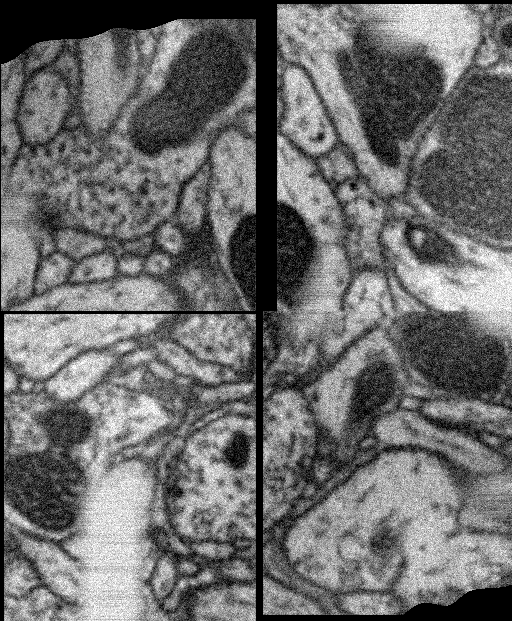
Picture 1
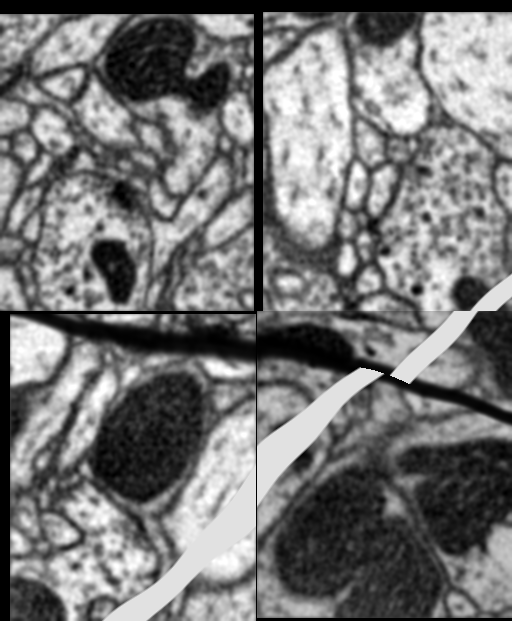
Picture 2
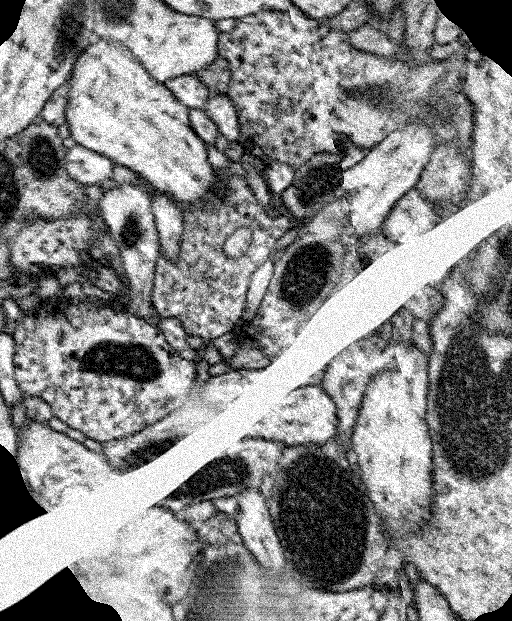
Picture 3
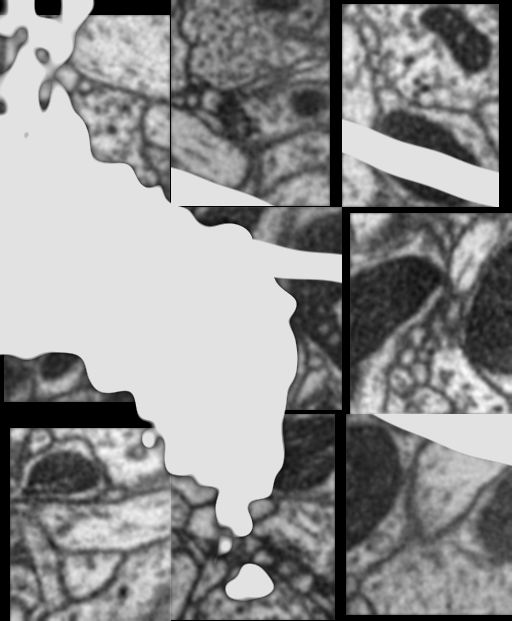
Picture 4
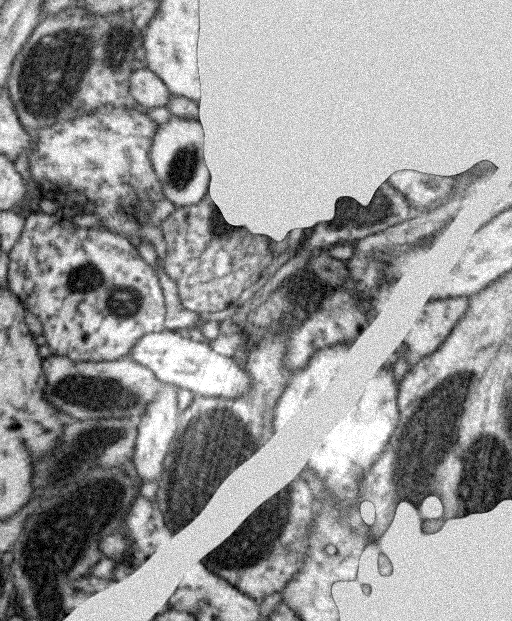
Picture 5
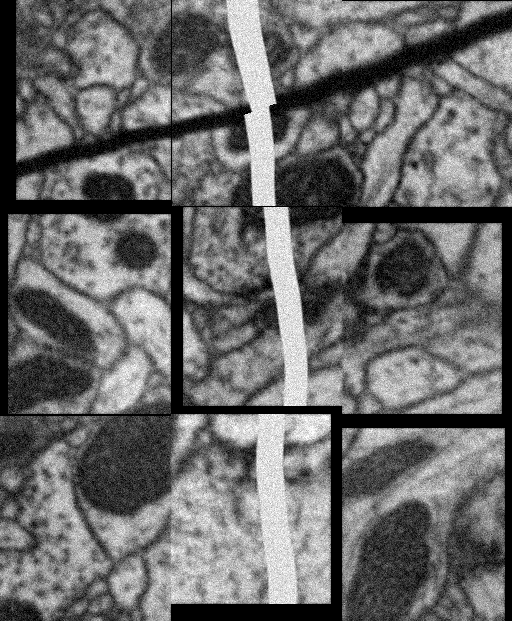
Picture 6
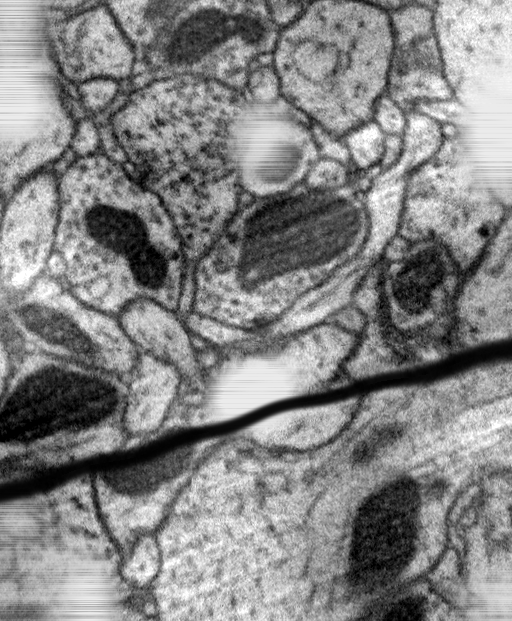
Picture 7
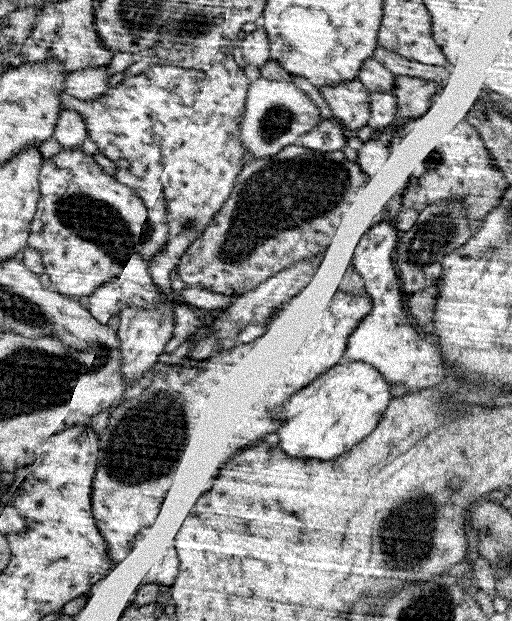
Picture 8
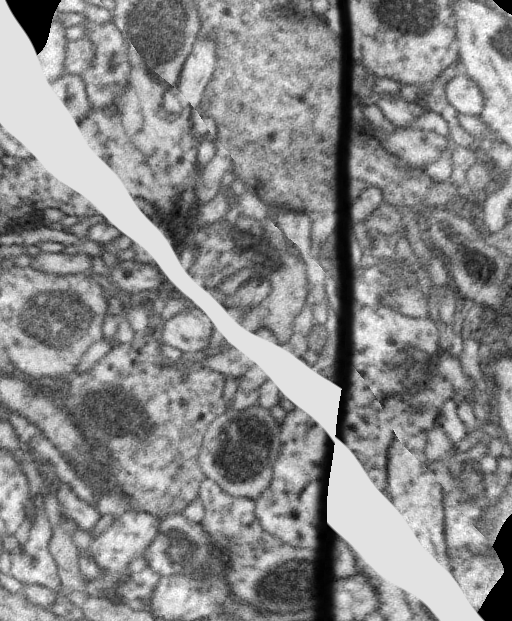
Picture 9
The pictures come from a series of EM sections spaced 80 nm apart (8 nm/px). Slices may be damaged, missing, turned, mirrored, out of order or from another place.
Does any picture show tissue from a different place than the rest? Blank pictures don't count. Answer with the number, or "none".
9

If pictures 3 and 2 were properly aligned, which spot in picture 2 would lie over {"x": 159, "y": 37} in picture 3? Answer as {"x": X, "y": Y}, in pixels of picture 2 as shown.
{"x": 388, "y": 72}

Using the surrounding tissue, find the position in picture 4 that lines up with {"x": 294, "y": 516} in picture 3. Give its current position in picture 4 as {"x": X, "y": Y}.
{"x": 501, "y": 280}

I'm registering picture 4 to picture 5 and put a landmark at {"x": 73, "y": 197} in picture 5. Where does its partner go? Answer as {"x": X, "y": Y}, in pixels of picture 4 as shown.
{"x": 288, "y": 556}

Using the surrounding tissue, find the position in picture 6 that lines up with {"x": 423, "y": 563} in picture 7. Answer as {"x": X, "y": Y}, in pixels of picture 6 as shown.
{"x": 432, "y": 583}

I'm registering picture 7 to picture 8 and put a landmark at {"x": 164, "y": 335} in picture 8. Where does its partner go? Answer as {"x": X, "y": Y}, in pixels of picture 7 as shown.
{"x": 180, "y": 373}

